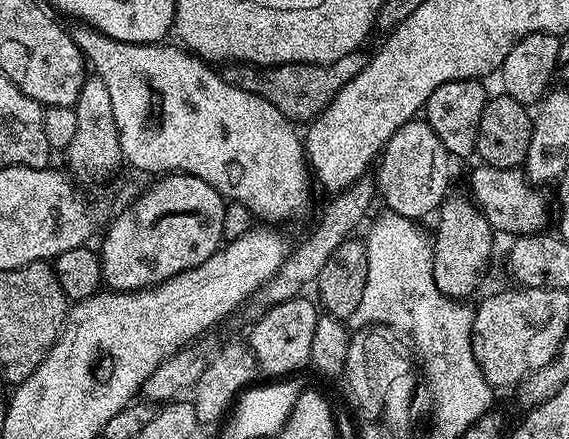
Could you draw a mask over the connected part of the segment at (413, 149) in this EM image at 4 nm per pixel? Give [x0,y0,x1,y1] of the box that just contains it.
[377,118,452,221]

